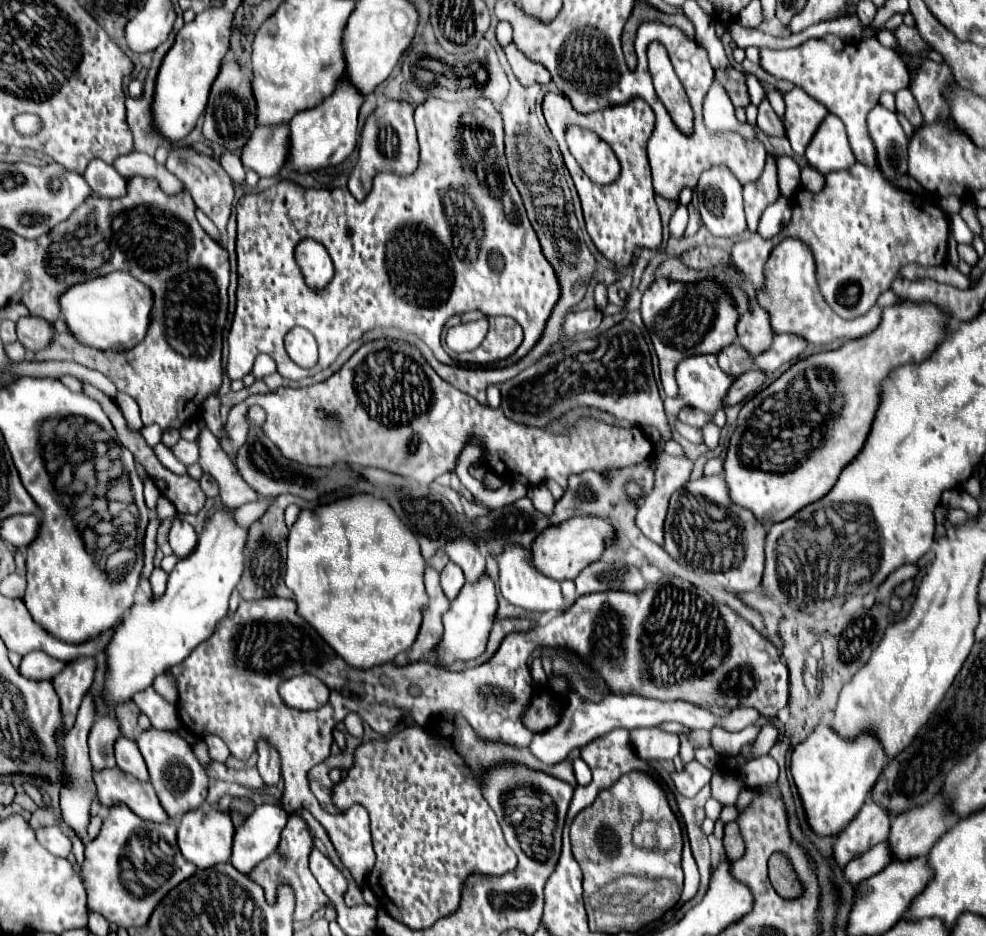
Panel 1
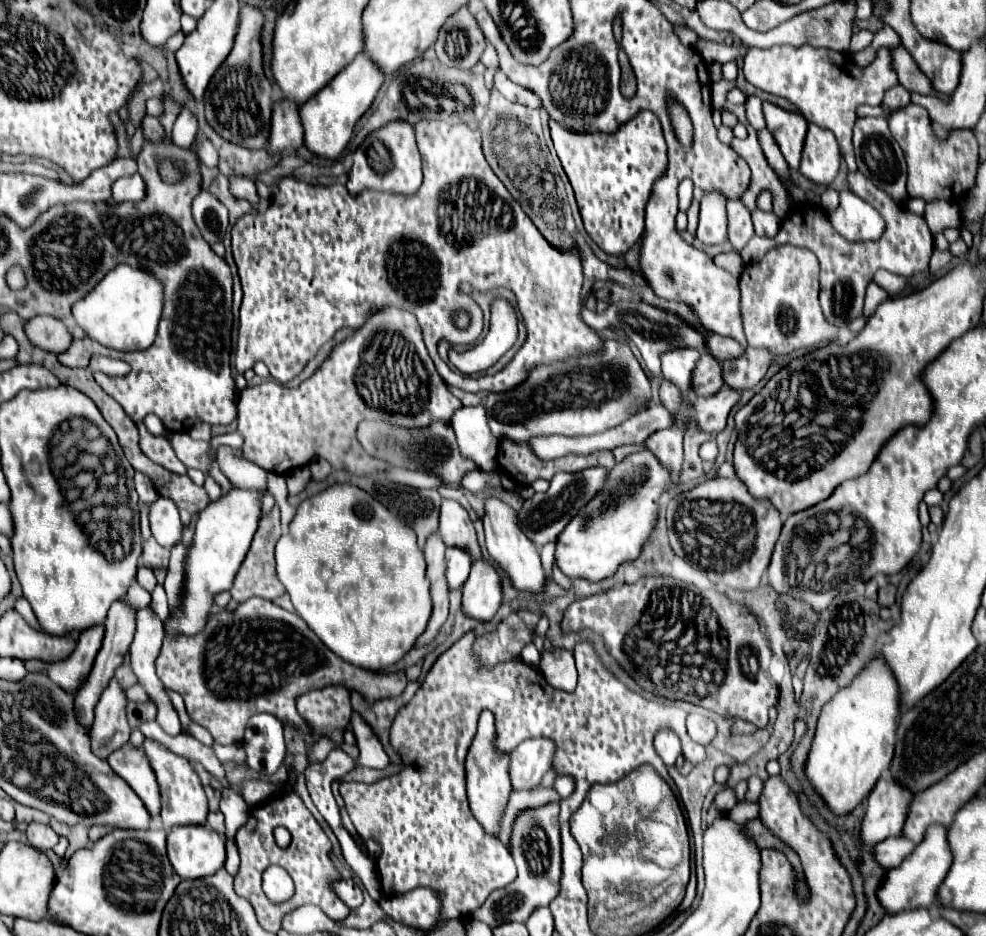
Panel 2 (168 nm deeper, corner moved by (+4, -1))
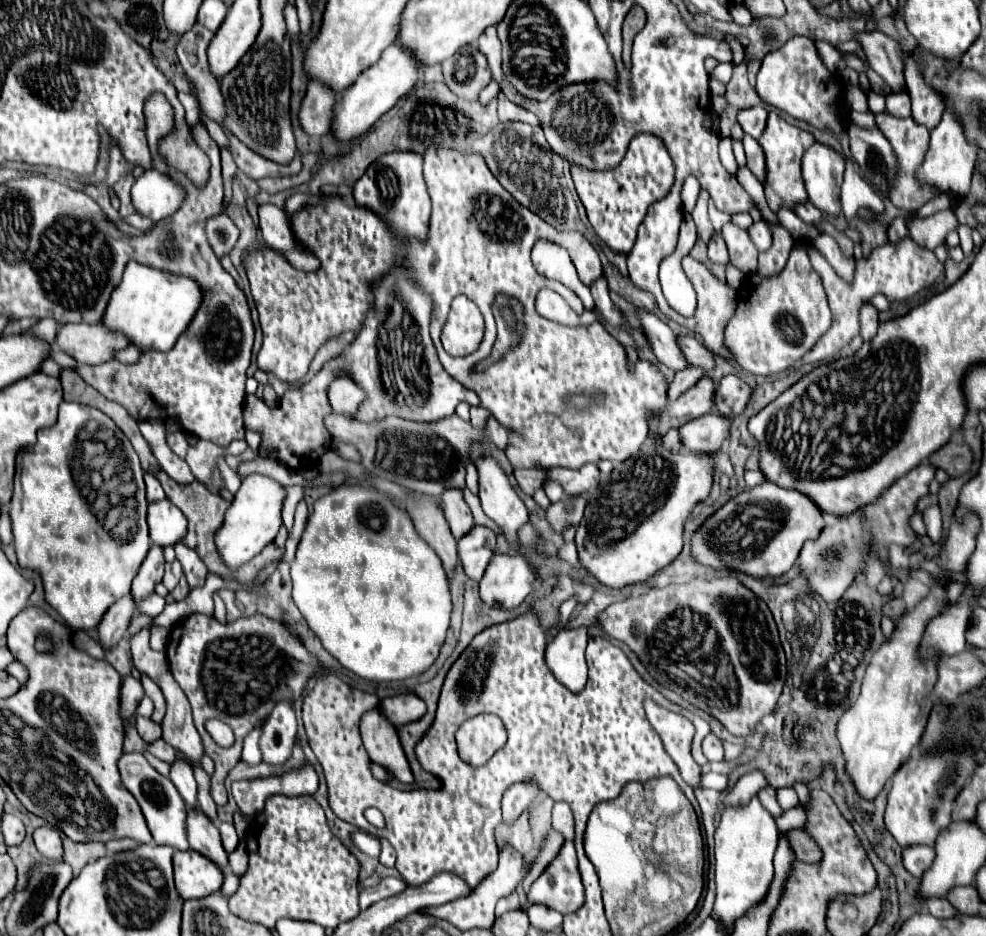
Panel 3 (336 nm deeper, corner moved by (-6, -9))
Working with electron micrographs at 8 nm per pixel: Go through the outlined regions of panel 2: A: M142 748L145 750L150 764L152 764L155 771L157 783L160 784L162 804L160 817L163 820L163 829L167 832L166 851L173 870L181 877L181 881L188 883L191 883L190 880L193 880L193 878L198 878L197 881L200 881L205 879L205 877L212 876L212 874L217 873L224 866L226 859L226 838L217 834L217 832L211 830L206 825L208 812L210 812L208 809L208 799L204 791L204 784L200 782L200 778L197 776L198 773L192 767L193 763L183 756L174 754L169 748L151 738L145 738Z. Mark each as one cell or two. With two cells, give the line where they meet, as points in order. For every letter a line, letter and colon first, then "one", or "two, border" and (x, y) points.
A: two, border (205, 825), (177, 825), (166, 831)

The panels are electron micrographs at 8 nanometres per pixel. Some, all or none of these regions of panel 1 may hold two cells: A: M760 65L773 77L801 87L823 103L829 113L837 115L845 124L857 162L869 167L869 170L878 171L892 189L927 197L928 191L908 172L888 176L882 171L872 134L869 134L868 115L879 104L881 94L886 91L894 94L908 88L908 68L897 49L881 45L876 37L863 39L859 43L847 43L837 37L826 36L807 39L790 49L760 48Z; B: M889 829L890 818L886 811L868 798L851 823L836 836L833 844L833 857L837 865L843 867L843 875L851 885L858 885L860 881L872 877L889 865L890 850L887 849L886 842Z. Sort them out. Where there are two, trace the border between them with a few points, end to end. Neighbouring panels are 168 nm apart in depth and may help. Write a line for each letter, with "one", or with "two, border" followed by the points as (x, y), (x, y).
A: one
B: two, border (885, 842), (879, 842), (856, 856), (843, 868)

